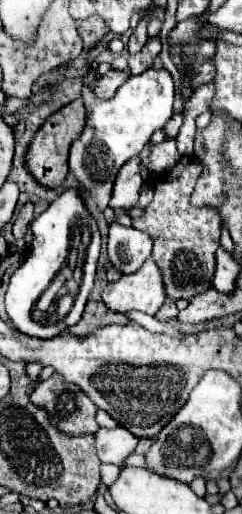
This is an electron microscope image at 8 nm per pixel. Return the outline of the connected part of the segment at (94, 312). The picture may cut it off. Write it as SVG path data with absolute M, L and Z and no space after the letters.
M88 300L86 302L86 308L84 308L84 314L80 318L80 322L70 328L68 332L72 336L86 336L90 334L92 330L96 328L102 328L102 326L108 326L108 324L128 324L130 318L126 314L114 314L114 312L106 312L106 308L102 308L102 302L96 302L96 300Z

